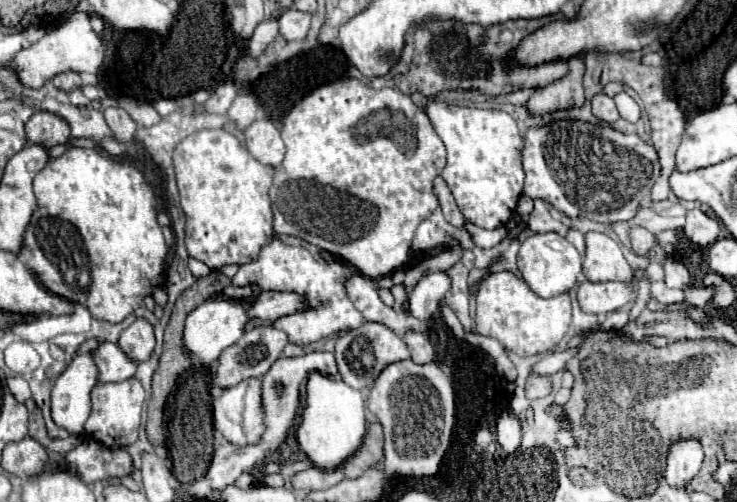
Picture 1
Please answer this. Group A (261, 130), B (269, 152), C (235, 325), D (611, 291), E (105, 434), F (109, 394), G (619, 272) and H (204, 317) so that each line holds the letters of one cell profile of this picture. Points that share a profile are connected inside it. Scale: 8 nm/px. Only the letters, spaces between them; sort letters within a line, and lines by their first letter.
A B
C H
D
E F
G

